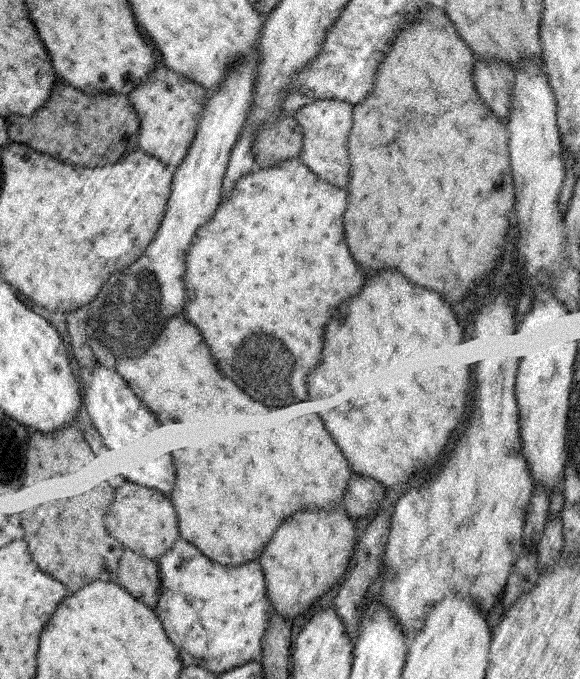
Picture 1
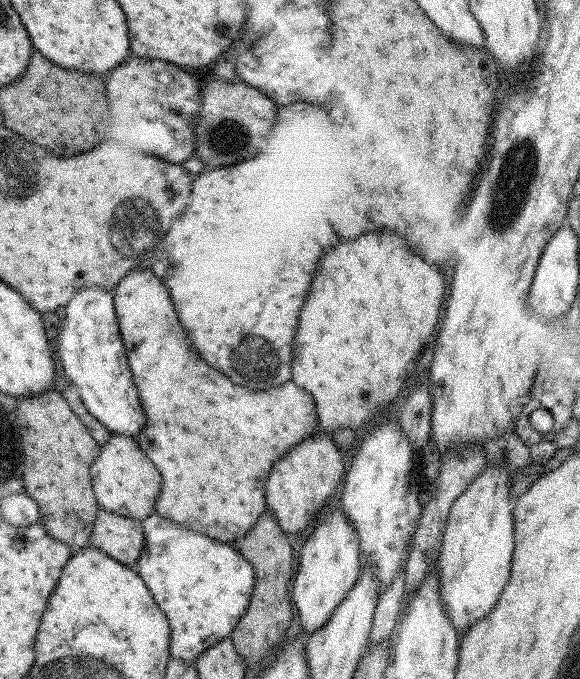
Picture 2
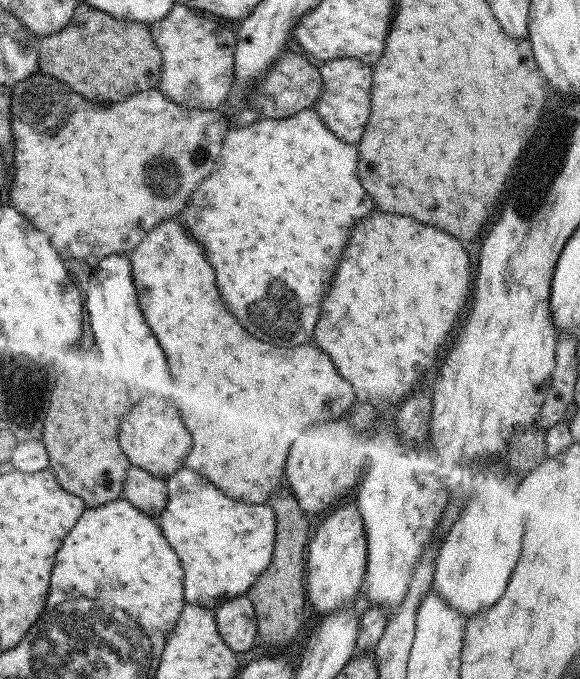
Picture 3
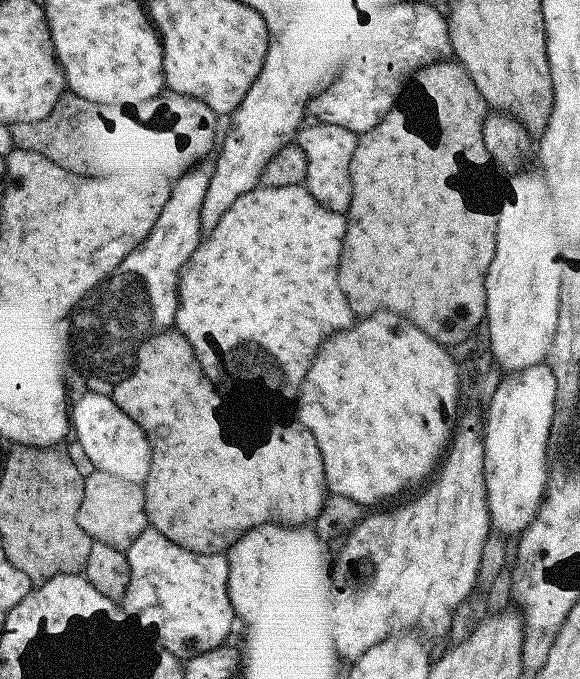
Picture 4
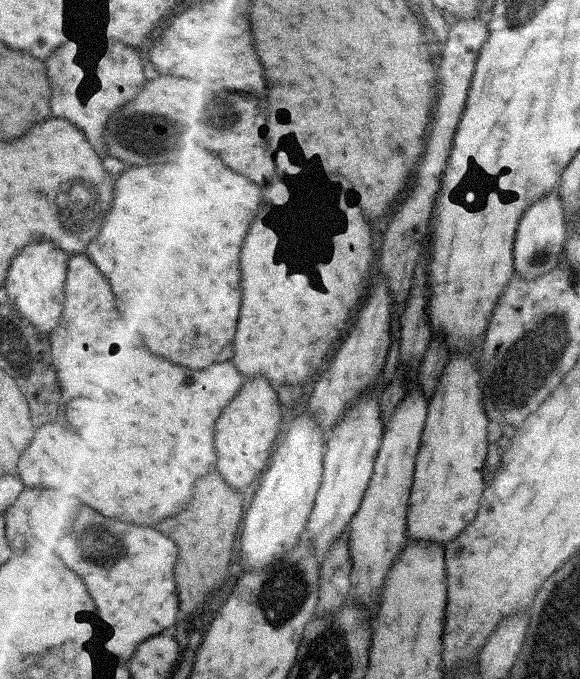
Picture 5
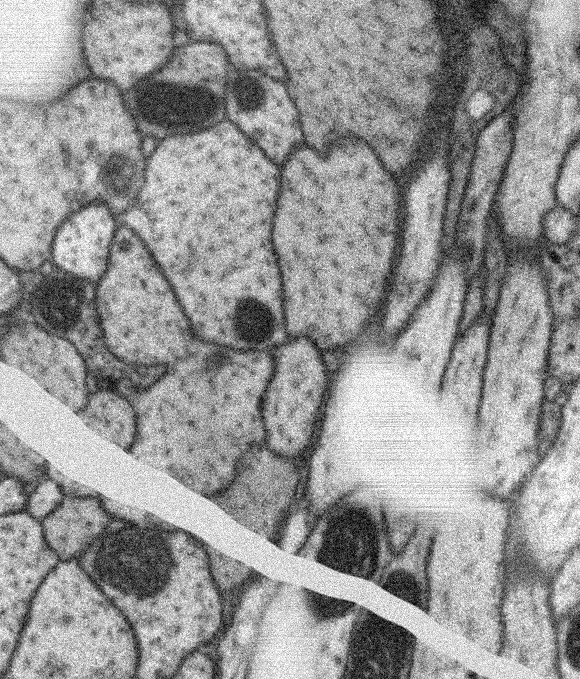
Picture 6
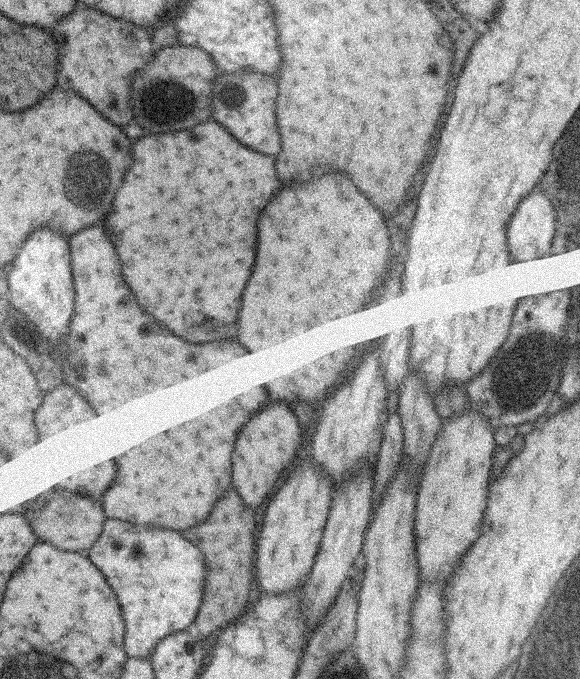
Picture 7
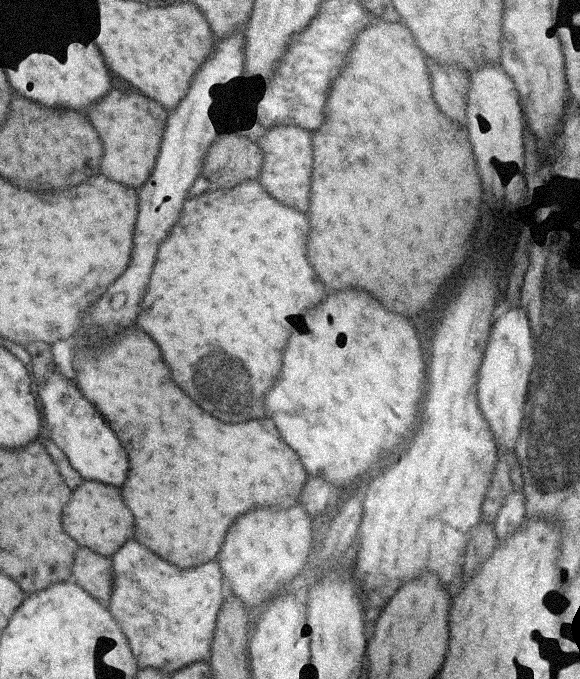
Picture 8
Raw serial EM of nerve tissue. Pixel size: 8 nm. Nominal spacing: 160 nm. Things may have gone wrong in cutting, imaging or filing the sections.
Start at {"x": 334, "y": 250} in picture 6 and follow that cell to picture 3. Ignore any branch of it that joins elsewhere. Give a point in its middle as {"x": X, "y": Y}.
{"x": 398, "y": 294}

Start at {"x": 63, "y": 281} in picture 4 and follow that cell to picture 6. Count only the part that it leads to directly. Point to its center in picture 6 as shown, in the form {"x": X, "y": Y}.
{"x": 85, "y": 149}

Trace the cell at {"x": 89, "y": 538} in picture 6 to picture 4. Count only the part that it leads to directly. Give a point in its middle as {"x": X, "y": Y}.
{"x": 108, "y": 570}

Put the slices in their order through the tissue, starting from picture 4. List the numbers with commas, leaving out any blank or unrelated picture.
4, 1, 8, 3, 2, 7, 5, 6

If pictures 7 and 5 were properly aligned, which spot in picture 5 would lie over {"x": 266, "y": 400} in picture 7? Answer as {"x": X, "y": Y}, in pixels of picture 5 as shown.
{"x": 253, "y": 404}

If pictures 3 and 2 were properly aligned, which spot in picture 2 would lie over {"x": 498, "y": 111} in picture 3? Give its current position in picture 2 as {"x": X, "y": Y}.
{"x": 462, "y": 142}

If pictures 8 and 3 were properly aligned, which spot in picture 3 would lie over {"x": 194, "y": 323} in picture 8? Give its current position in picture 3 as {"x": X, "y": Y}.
{"x": 254, "y": 257}

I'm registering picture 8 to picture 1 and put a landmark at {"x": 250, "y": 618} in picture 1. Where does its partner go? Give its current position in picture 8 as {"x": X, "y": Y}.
{"x": 207, "y": 620}

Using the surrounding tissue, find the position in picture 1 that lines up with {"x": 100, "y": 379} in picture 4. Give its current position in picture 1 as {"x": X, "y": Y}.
{"x": 118, "y": 375}

